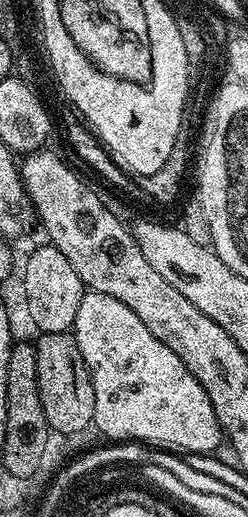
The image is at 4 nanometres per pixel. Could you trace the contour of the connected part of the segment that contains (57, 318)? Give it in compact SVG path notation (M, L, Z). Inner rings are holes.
M49 242L31 252L31 257L23 264L23 296L27 299L27 316L36 324L40 333L68 331L74 329L77 306L85 289L77 270L69 263L69 258L61 254Z

